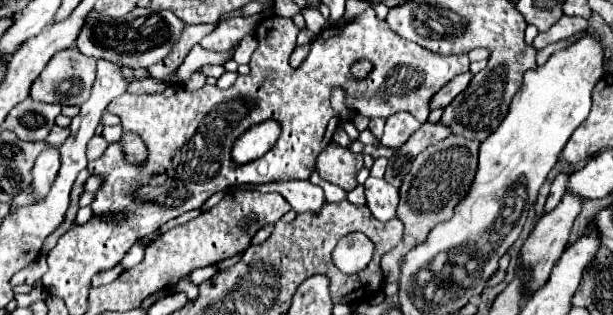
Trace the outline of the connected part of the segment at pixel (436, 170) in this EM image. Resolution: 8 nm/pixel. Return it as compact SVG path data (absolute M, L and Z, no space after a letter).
M455 134L441 140L439 144L429 146L415 158L415 162L413 162L409 174L403 178L403 184L399 190L401 202L397 208L397 218L405 224L405 236L381 260L385 282L397 282L397 278L401 276L399 264L403 262L403 256L411 248L423 244L423 240L425 240L427 232L431 232L431 228L435 228L443 220L451 218L455 204L459 204L459 200L463 200L463 196L467 196L467 192L471 188L471 180L475 178L475 172L477 172L477 158L479 158L479 142L467 140L467 138L455 136Z

